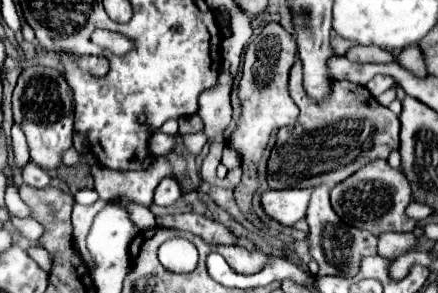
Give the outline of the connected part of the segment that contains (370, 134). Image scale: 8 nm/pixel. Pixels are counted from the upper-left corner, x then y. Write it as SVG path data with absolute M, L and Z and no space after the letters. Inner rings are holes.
M296 60L290 70L290 96L300 108L300 114L294 126L280 128L276 134L276 144L266 166L270 190L314 188L318 184L334 186L360 170L366 162L376 158L386 160L390 150L398 148L398 116L378 104L364 86L336 80L330 84L330 96L326 96L326 100L310 100L302 78L302 64Z

